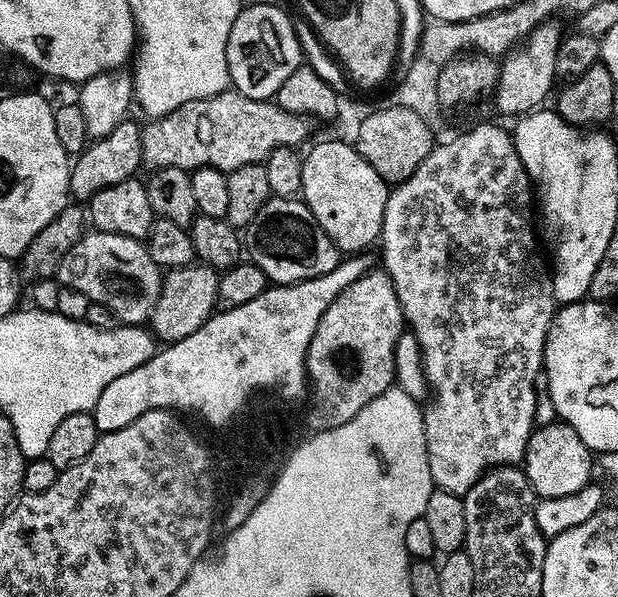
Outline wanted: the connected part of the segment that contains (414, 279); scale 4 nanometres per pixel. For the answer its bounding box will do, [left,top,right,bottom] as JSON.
[381,124,557,497]

